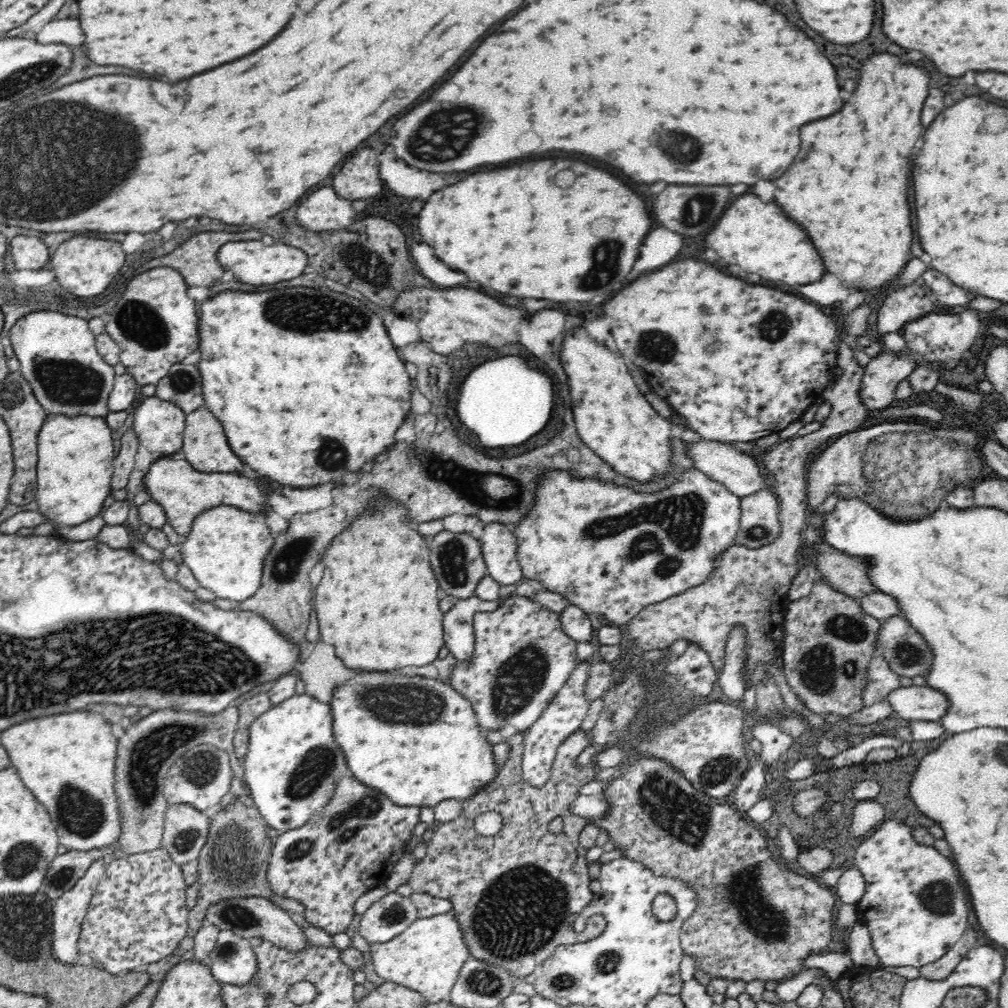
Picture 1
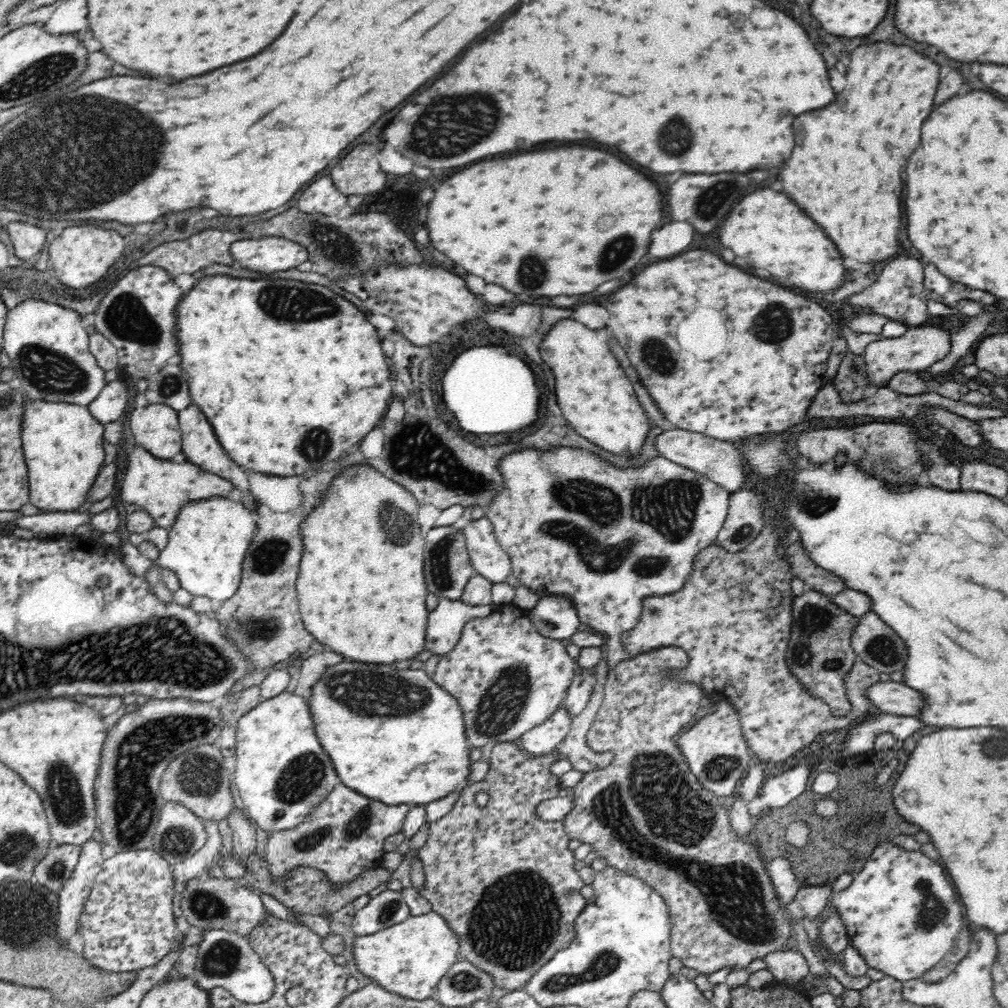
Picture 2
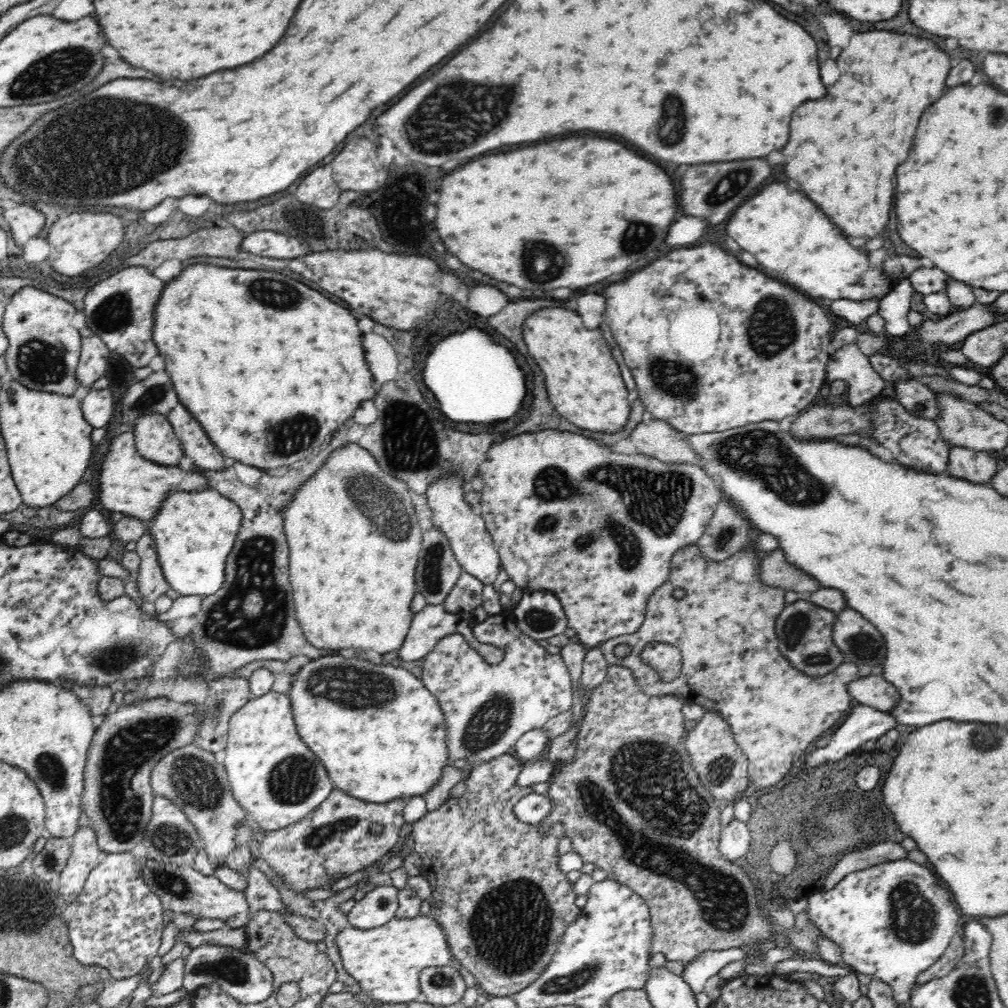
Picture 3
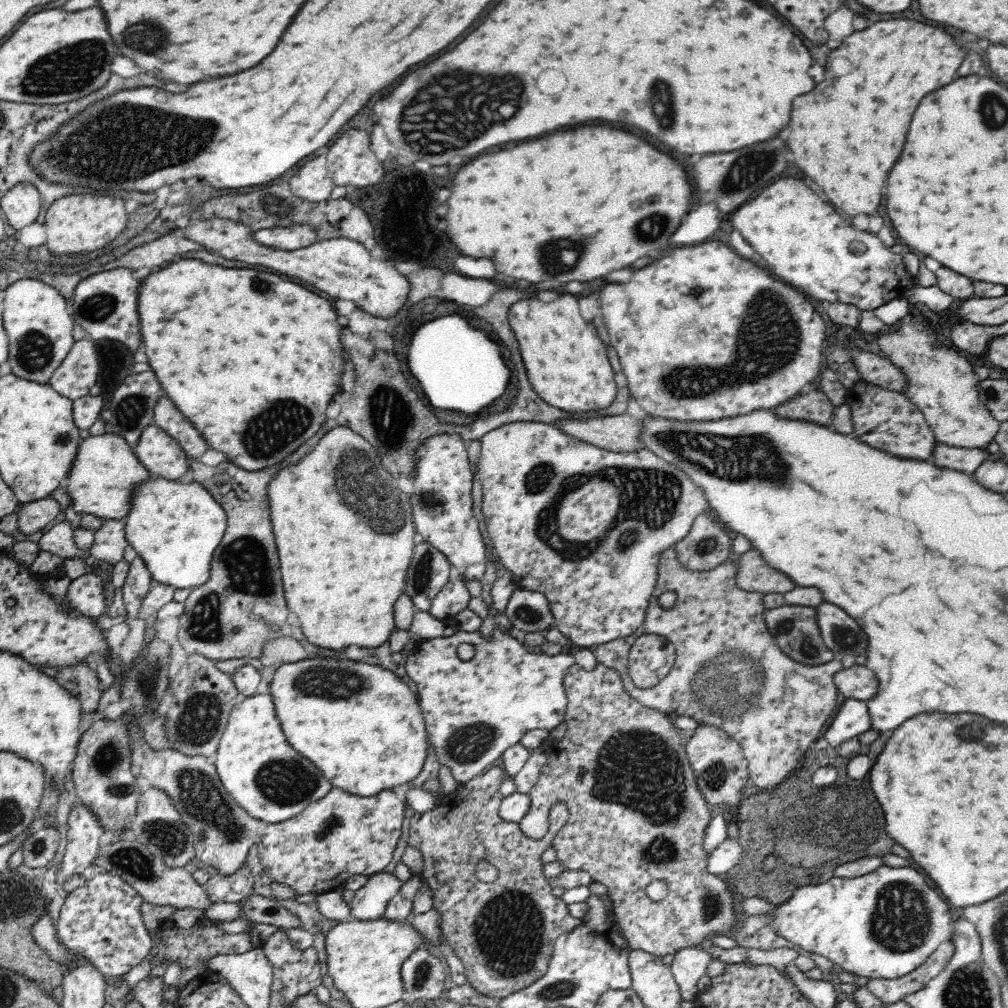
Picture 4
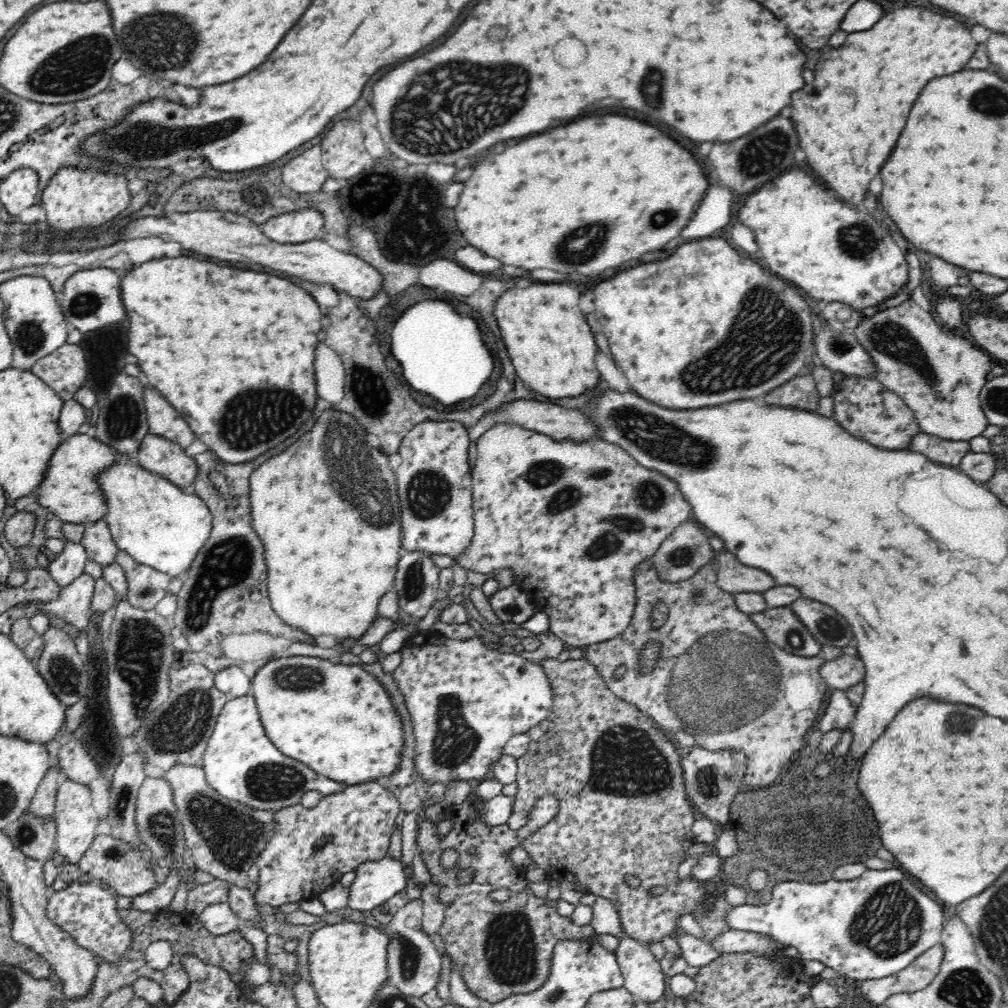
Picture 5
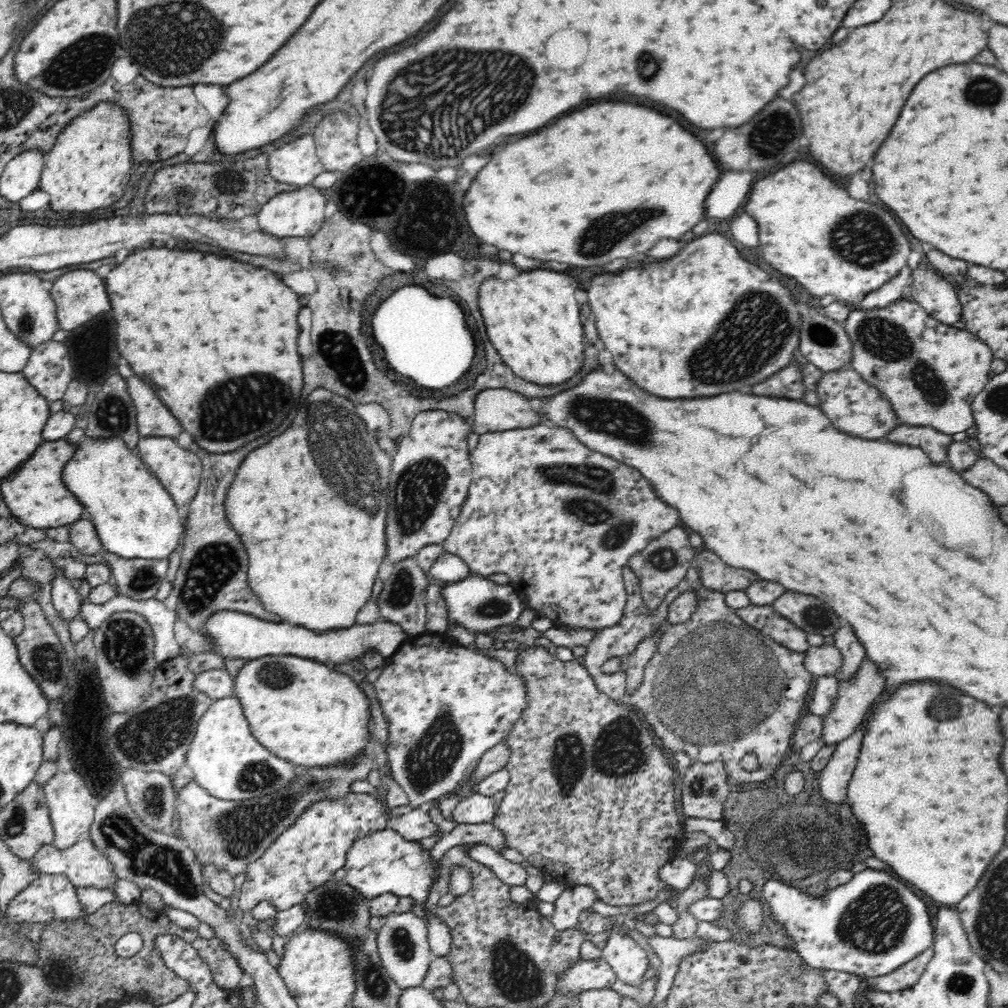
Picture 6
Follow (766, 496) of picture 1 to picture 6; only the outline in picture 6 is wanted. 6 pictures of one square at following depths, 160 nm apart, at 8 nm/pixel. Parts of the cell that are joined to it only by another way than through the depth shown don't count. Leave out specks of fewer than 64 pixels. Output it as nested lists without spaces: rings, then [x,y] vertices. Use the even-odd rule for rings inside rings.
[[[681,525],[671,528],[648,542],[646,548],[632,554],[626,562],[638,577],[643,601],[650,610],[654,610],[664,600],[666,594],[684,578],[684,574],[693,565],[692,560],[696,556],[696,550],[688,543],[688,532]]]

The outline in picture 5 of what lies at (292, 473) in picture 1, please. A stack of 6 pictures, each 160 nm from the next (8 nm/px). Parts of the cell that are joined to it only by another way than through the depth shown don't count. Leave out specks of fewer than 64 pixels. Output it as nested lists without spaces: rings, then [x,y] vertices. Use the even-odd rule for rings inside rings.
[[[180,255],[174,258],[166,256],[161,257],[162,260],[148,260],[136,268],[132,268],[120,280],[120,294],[122,294],[122,302],[128,314],[128,346],[130,346],[130,354],[138,358],[138,366],[142,366],[140,370],[144,372],[145,380],[153,389],[162,392],[161,396],[176,409],[180,416],[187,422],[192,433],[200,441],[208,446],[208,450],[212,451],[220,460],[232,464],[240,464],[240,462],[248,462],[252,458],[256,458],[258,454],[278,446],[280,442],[284,442],[286,438],[290,438],[292,434],[296,434],[310,418],[314,404],[316,404],[316,380],[314,380],[314,348],[316,342],[320,340],[323,324],[320,320],[323,318],[323,311],[319,304],[312,298],[312,295],[298,286],[294,286],[292,282],[278,278],[278,276],[270,276],[270,274],[258,274],[258,272],[250,270],[238,270],[238,268],[226,268],[226,266],[214,266],[210,261],[202,260],[198,262],[195,258]],[[210,280],[218,280],[218,290],[200,290],[200,288],[208,288],[204,286]]]

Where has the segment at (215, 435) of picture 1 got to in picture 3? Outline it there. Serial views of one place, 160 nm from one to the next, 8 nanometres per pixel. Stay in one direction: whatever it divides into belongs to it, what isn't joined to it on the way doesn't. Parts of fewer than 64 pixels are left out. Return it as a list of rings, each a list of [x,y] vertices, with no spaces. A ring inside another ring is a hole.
[[[182,404],[175,405],[165,415],[176,437],[181,440],[184,455],[192,458],[194,465],[206,470],[222,470],[226,467],[223,454]]]

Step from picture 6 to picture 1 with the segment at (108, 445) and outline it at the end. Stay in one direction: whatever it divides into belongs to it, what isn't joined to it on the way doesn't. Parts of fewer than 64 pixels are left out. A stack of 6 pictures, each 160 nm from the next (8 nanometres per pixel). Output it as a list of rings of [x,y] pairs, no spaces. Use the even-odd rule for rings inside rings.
[[[221,505],[198,514],[178,545],[182,564],[192,571],[198,586],[212,591],[215,598],[242,602],[258,590],[264,557],[272,548],[272,542],[274,535],[264,515]]]

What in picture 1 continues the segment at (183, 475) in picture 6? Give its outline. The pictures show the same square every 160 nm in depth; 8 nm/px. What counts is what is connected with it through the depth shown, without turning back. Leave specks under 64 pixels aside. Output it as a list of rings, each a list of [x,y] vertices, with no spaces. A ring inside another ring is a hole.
[[[146,397],[133,414],[133,430],[142,446],[163,456],[178,456],[183,447],[186,414],[176,404]]]

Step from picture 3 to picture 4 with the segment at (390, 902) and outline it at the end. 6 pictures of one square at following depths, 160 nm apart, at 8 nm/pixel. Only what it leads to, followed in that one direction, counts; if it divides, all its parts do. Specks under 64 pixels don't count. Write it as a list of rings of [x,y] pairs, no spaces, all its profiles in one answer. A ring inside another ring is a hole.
[[[378,872],[368,877],[362,888],[354,891],[350,902],[350,919],[360,921],[376,921],[385,914],[391,898],[400,892],[402,880],[394,873]]]

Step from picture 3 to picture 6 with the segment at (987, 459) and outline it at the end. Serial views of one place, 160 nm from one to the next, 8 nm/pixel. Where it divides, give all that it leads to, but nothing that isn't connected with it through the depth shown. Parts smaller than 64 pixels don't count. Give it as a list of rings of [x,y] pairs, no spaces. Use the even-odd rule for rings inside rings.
[[[900,424],[884,435],[884,440],[921,448],[933,463],[945,464],[952,435],[940,433],[930,426]]]

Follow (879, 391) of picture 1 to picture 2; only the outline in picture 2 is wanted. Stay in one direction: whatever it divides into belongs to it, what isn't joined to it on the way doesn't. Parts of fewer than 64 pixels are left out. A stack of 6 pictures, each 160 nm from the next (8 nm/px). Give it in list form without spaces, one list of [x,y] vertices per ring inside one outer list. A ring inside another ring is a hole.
[[[922,323],[916,327],[910,326],[906,334],[902,334],[898,338],[883,338],[872,341],[867,345],[863,354],[868,379],[874,383],[874,387],[878,390],[887,387],[890,378],[898,372],[916,373],[927,370],[932,364],[946,358],[949,350],[955,345],[952,336],[949,326]]]

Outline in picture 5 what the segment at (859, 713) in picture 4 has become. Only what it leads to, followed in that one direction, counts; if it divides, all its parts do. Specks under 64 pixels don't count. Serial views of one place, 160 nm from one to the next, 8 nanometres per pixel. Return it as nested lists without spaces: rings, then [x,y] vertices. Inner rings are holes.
[[[832,688],[828,704],[826,704],[824,713],[818,722],[818,728],[822,732],[834,730],[834,728],[848,730],[856,711],[857,709],[852,707],[852,703],[850,703],[844,690]]]

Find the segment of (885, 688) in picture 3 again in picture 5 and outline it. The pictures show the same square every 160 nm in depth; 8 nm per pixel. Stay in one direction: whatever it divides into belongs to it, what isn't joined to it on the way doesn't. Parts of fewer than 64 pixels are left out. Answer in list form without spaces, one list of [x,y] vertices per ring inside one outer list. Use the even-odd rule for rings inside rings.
[[[844,651],[834,659],[824,660],[819,666],[819,673],[829,687],[845,691],[848,686],[864,679],[865,670],[859,656]]]

